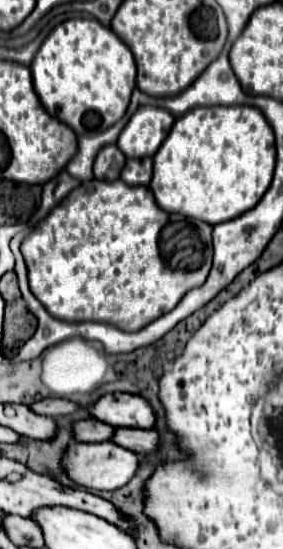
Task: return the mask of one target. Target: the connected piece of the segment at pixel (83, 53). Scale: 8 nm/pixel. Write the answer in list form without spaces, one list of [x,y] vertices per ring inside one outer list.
[[[92,19],[60,23],[38,49],[30,71],[44,109],[76,135],[102,133],[122,119],[136,87],[136,65],[130,49],[112,29]]]

